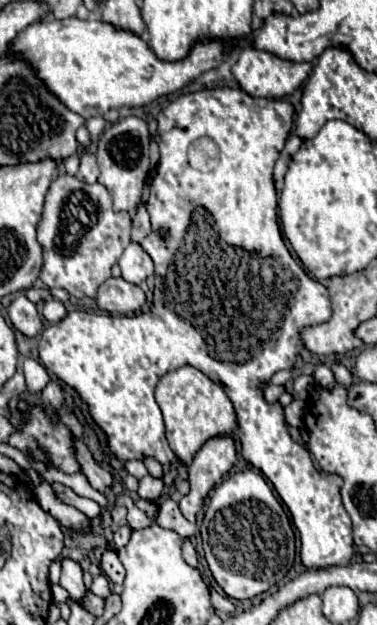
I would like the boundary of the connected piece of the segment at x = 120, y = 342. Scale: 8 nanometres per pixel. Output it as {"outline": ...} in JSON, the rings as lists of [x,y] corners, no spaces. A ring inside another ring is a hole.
{"outline":[[[232,88],[200,90],[172,100],[168,108],[158,114],[160,162],[146,202],[152,232],[142,242],[158,276],[152,308],[132,316],[74,310],[42,332],[38,350],[46,370],[72,386],[88,404],[92,418],[108,436],[110,450],[120,460],[152,456],[160,464],[174,464],[178,477],[182,474],[186,480],[188,467],[176,461],[176,454],[170,450],[164,436],[154,386],[162,374],[184,364],[196,366],[216,384],[224,384],[222,388],[236,408],[242,456],[254,468],[262,470],[290,510],[292,522],[300,532],[302,564],[312,570],[348,566],[354,556],[354,540],[352,520],[340,498],[338,476],[314,468],[310,452],[290,438],[280,404],[268,406],[262,394],[262,384],[268,382],[272,374],[294,366],[304,346],[298,332],[304,326],[326,322],[332,314],[328,290],[318,280],[310,278],[290,256],[278,226],[278,194],[272,168],[290,134],[292,116],[294,106],[286,100],[252,98]],[[160,230],[166,234],[162,236]]]}

